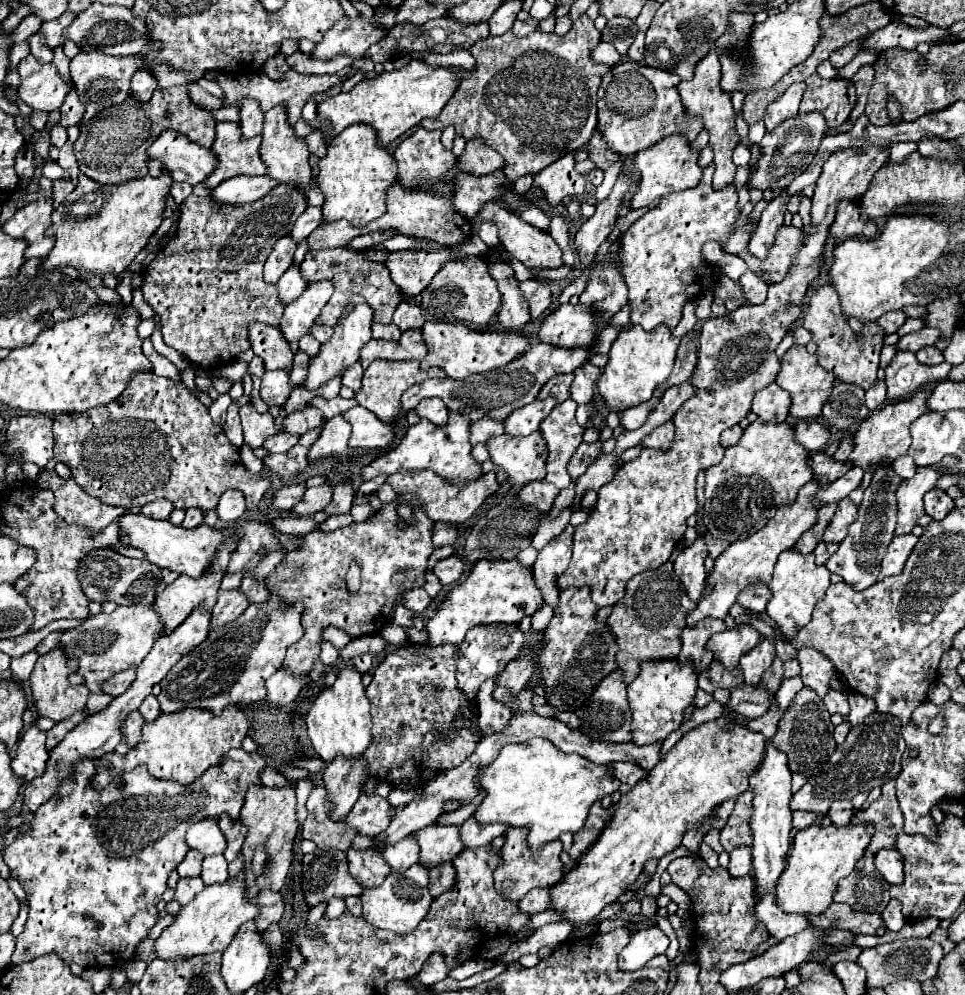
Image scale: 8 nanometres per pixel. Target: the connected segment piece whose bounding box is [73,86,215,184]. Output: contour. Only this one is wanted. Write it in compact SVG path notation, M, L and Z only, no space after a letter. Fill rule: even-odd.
M173 86L169 90L155 90L153 98L145 104L127 98L123 104L105 108L105 112L93 116L81 128L81 134L73 144L73 154L79 162L81 174L99 184L129 182L147 176L145 150L163 130L177 130L203 148L211 148L215 140L215 120L211 118L211 112L191 102L187 86Z

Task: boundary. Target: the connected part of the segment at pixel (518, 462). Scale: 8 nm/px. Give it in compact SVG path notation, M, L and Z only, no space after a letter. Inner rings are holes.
M539 432L525 438L513 438L501 434L487 440L489 460L507 472L507 482L511 486L525 486L533 480L545 478L545 458L547 448Z

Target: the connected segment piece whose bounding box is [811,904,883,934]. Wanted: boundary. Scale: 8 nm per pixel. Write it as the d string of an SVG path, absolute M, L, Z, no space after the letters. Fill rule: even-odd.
M831 904L821 916L811 918L811 922L815 926L829 928L829 924L833 922L833 916L835 916L835 920L839 920L837 928L845 928L855 934L875 934L877 928L883 926L883 918L879 914L855 912L847 904Z

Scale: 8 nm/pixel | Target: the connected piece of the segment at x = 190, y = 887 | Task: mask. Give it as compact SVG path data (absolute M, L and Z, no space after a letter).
M181 878L175 890L175 900L179 904L189 904L189 900L193 900L193 896L197 896L197 892L201 892L205 888L201 878Z

